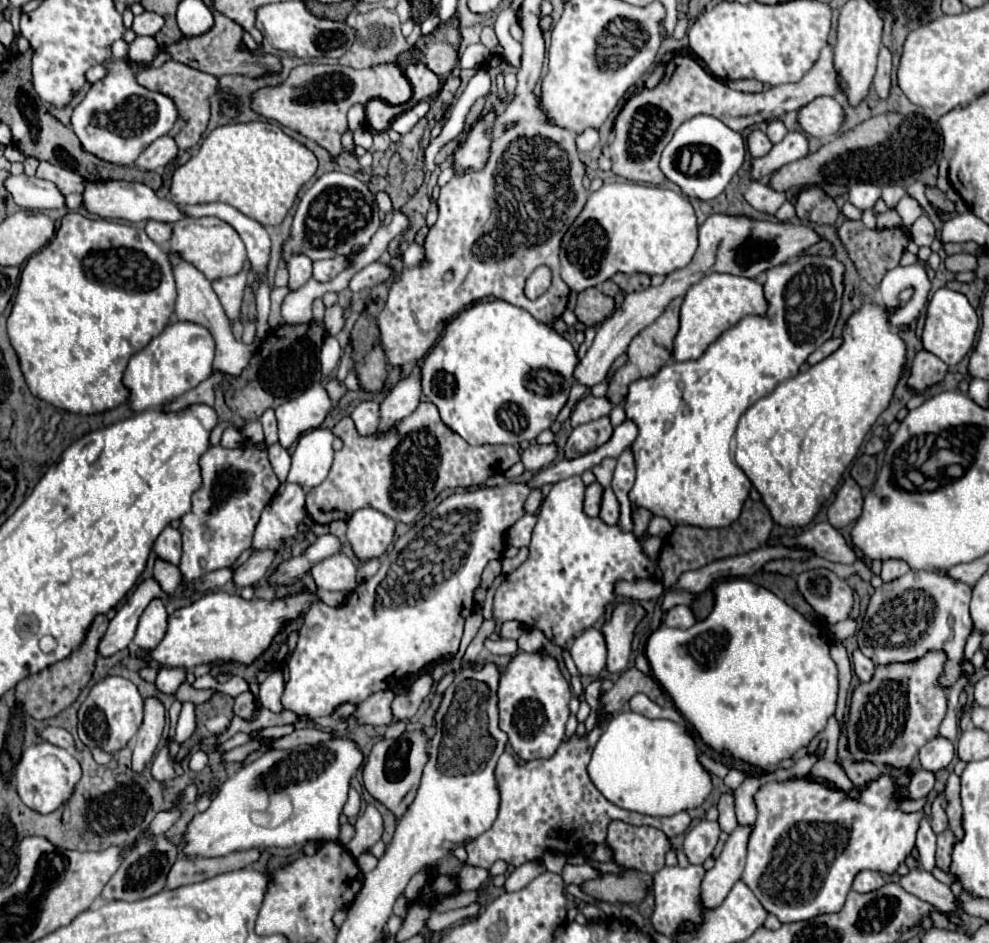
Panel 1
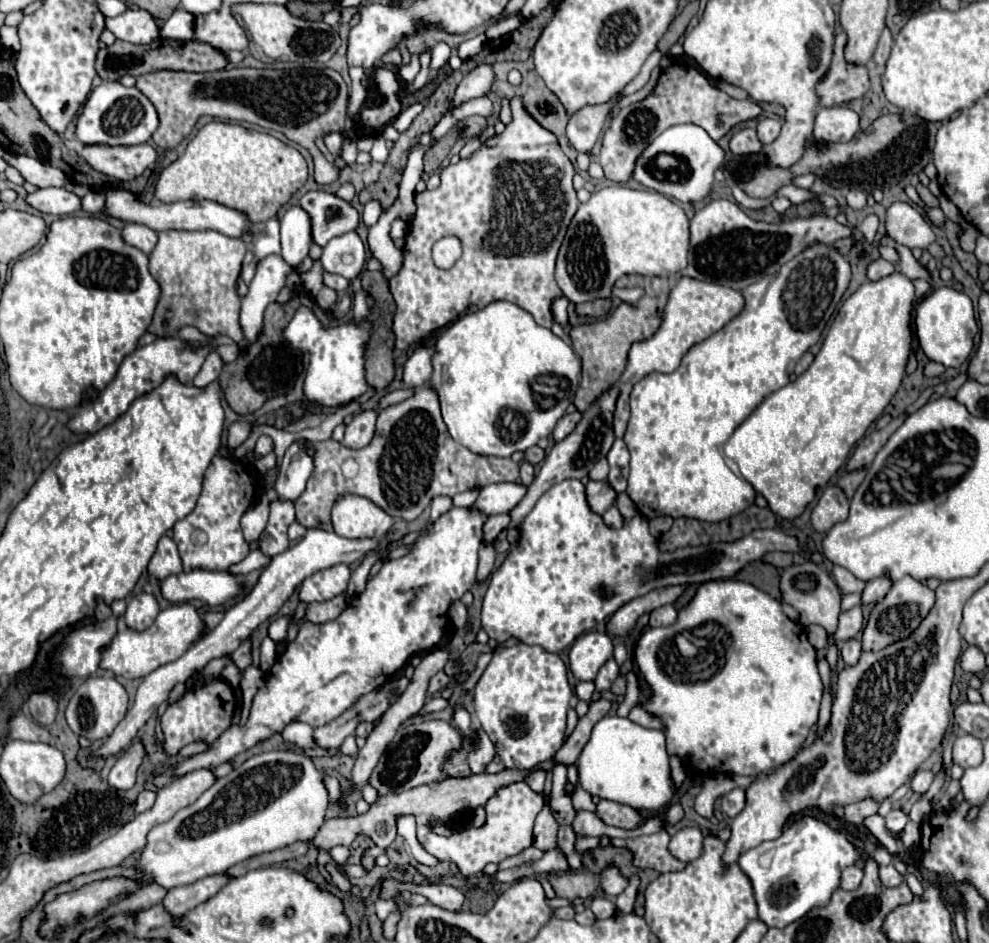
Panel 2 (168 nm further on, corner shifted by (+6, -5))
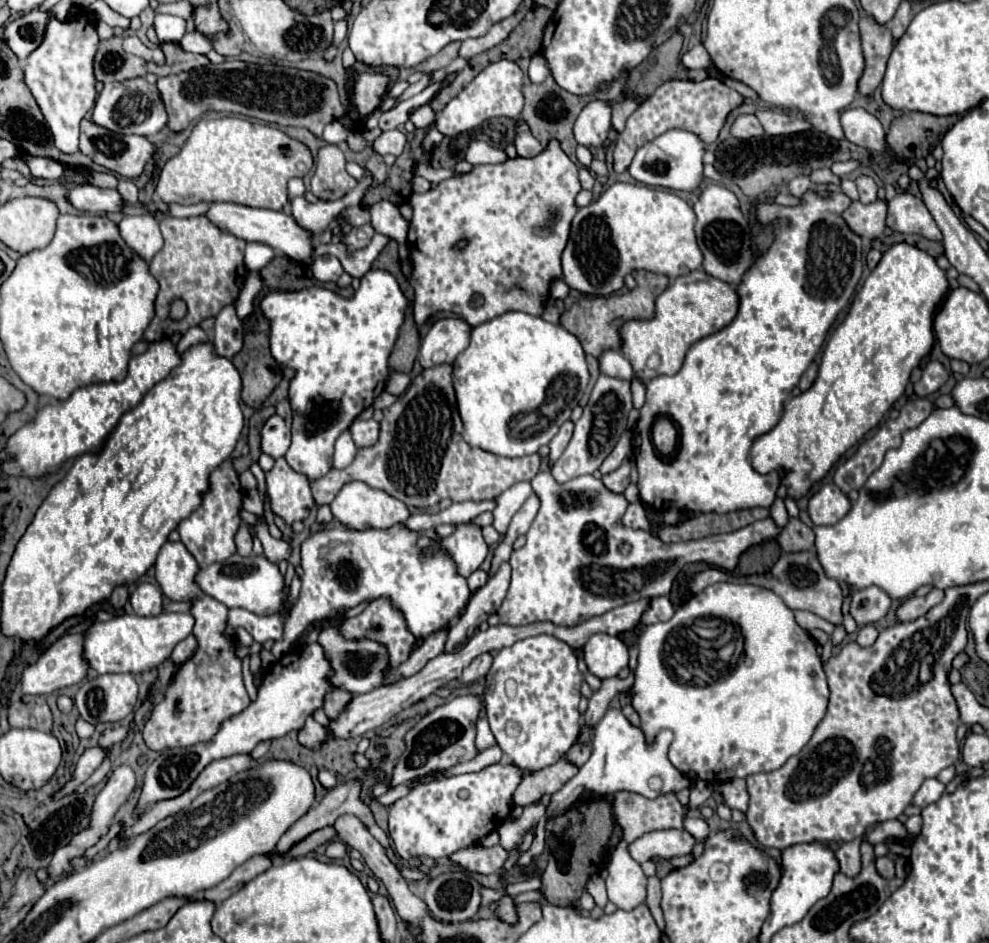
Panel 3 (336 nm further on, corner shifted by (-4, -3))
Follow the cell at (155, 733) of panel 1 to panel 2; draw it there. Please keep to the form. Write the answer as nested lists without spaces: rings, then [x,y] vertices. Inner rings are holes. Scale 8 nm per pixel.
[[[139,742],[131,744],[131,748],[121,754],[121,758],[117,760],[117,764],[111,768],[107,776],[107,782],[111,784],[111,788],[129,790],[135,784],[135,774],[143,756],[145,756],[145,748]]]

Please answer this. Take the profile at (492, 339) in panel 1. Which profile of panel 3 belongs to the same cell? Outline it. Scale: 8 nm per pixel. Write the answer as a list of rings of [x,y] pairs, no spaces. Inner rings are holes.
[[[511,310],[511,312],[505,312],[489,322],[483,322],[479,326],[475,326],[471,330],[471,344],[457,356],[457,360],[453,362],[453,386],[455,386],[455,394],[457,394],[457,410],[461,414],[461,420],[463,420],[463,438],[465,442],[469,442],[471,446],[477,446],[481,450],[487,450],[491,454],[497,454],[497,456],[509,456],[509,458],[515,458],[515,456],[527,456],[527,454],[533,454],[537,452],[543,444],[549,444],[551,438],[557,434],[557,430],[561,428],[561,424],[565,420],[571,418],[571,410],[579,404],[585,388],[587,388],[587,382],[589,382],[589,370],[587,370],[587,360],[585,360],[585,352],[581,348],[581,342],[569,334],[569,330],[565,330],[561,324],[551,324],[551,322],[545,322],[541,316],[531,316],[531,314],[525,314],[525,312],[517,312],[517,310]]]

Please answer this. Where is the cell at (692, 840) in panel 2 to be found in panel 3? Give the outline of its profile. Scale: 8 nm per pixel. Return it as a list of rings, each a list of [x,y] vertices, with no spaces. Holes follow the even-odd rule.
[[[657,830],[641,836],[639,840],[629,844],[629,854],[641,864],[647,876],[653,876],[653,854],[661,858],[685,856],[691,854],[695,846],[695,838],[687,830]]]

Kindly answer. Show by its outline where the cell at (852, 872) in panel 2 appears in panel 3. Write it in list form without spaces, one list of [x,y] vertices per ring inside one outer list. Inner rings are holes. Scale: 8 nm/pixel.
[[[853,840],[853,842],[847,842],[843,844],[837,852],[835,852],[837,860],[839,860],[839,866],[841,866],[841,872],[845,876],[859,876],[861,872],[861,856],[859,856],[859,840]]]

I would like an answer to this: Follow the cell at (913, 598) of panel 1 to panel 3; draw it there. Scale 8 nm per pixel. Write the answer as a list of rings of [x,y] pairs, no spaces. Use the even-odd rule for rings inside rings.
[[[933,588],[927,596],[911,596],[897,606],[895,616],[899,622],[913,622],[919,616],[927,614],[935,604],[939,604],[941,598],[943,598],[943,590],[937,588]]]

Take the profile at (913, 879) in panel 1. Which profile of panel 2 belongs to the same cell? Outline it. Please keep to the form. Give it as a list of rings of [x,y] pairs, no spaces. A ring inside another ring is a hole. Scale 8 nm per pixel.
[[[893,864],[879,866],[879,880],[883,886],[899,886],[903,882],[903,876],[895,870]]]

